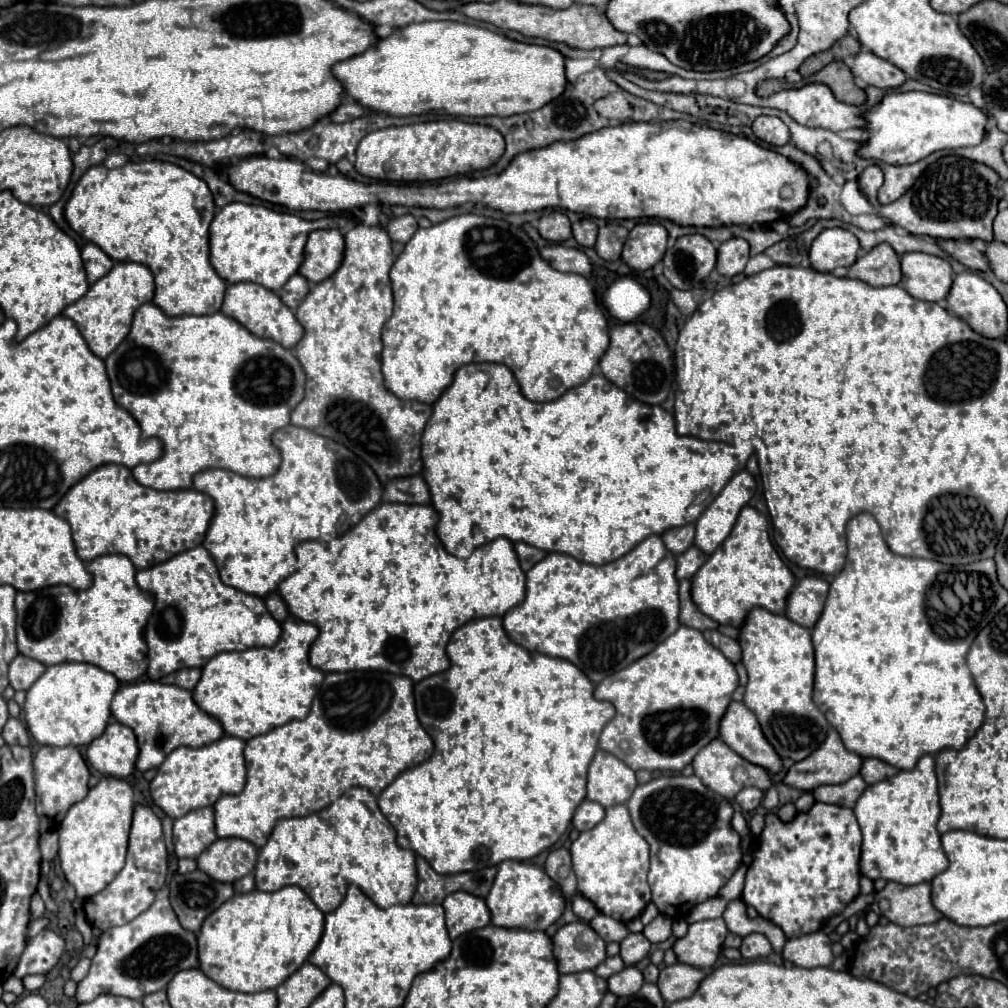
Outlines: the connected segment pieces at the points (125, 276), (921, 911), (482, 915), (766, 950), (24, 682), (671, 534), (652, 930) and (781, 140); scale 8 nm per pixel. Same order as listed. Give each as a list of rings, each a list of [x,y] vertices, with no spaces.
[[[115,262],[109,274],[97,280],[83,298],[79,298],[75,304],[63,310],[63,316],[71,318],[77,324],[79,332],[83,334],[95,356],[107,358],[129,334],[135,310],[141,304],[151,302],[153,294],[155,294],[155,280],[153,272],[147,266],[137,262]]]
[[[887,882],[887,886],[881,892],[875,892],[871,910],[875,910],[879,916],[885,916],[899,926],[933,924],[943,918],[943,914],[931,902],[929,882],[917,886]]]
[[[453,892],[443,902],[447,916],[449,936],[455,940],[457,936],[483,928],[491,922],[491,912],[483,898],[477,898],[469,892]]]
[[[749,934],[743,938],[741,944],[741,954],[747,960],[755,960],[755,958],[765,958],[773,952],[771,942],[763,936],[763,934]]]
[[[19,654],[9,666],[9,682],[15,690],[29,690],[43,672],[45,666],[41,662]]]
[[[687,524],[687,526],[671,528],[671,530],[667,530],[661,538],[663,538],[665,546],[667,546],[673,554],[683,554],[687,548],[693,546],[695,526],[693,526],[693,524]]]
[[[659,914],[651,924],[645,926],[643,930],[643,936],[653,942],[653,944],[659,944],[659,942],[665,942],[669,936],[671,936],[671,918],[665,916],[665,914]]]
[[[759,116],[753,122],[753,134],[773,146],[783,146],[789,142],[789,128],[785,128],[783,120],[773,118],[773,116]]]

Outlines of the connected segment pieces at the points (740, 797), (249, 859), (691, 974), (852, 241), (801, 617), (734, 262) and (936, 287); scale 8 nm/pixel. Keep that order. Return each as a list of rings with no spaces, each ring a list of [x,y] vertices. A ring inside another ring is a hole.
[[[743,788],[737,796],[735,796],[735,802],[747,810],[747,812],[753,812],[763,800],[763,792],[759,788]]]
[[[223,838],[213,842],[199,858],[199,870],[213,880],[235,882],[253,872],[257,862],[257,848],[241,838]]]
[[[677,962],[677,964],[665,966],[661,970],[657,986],[661,990],[663,1000],[667,1004],[671,1004],[671,1002],[677,1002],[677,1000],[693,996],[705,976],[707,976],[705,970]]]
[[[825,228],[811,244],[809,260],[819,272],[831,272],[837,266],[849,266],[857,260],[857,238],[845,228]]]
[[[807,576],[799,580],[787,600],[787,610],[785,610],[787,618],[811,630],[823,612],[827,592],[829,592],[829,582],[823,578]]]
[[[731,238],[719,246],[717,252],[717,272],[721,276],[737,276],[743,272],[749,260],[749,244],[743,238]]]
[[[907,252],[901,256],[901,286],[917,300],[939,302],[949,294],[953,270],[947,260],[923,252]]]

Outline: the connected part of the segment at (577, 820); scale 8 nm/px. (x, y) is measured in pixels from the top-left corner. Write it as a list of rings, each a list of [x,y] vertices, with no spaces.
[[[585,800],[585,802],[577,808],[577,812],[575,812],[575,816],[573,816],[573,826],[575,826],[579,832],[591,830],[591,828],[595,828],[603,818],[605,818],[605,808],[603,808],[599,802]]]

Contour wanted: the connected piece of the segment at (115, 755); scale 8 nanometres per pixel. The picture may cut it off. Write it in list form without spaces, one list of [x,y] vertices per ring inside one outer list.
[[[111,722],[103,736],[93,740],[87,748],[87,760],[91,766],[97,772],[115,778],[127,778],[135,770],[137,756],[139,746],[135,732],[119,722]]]

